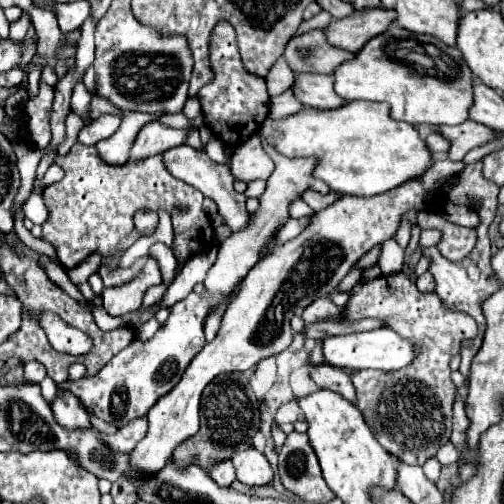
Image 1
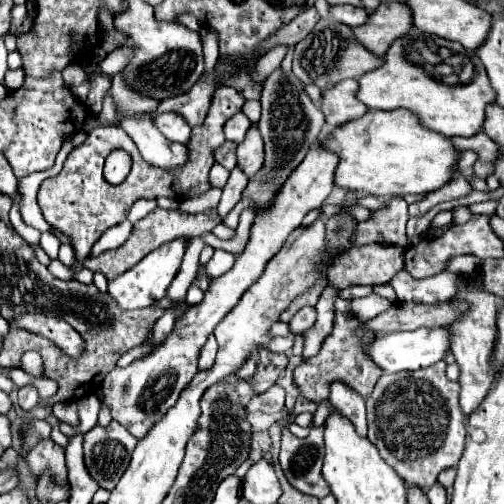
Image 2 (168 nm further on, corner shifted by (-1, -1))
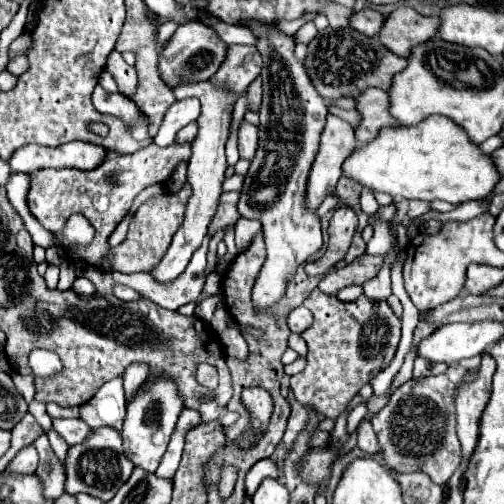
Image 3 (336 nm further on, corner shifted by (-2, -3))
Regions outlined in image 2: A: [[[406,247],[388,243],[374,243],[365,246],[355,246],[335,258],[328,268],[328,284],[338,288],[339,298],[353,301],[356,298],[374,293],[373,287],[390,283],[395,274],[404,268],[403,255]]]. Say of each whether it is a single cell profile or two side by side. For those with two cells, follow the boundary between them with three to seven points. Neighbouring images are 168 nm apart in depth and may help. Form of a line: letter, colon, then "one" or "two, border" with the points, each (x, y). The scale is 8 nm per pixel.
A: two, border (372, 287), (365, 284), (354, 284), (340, 291)

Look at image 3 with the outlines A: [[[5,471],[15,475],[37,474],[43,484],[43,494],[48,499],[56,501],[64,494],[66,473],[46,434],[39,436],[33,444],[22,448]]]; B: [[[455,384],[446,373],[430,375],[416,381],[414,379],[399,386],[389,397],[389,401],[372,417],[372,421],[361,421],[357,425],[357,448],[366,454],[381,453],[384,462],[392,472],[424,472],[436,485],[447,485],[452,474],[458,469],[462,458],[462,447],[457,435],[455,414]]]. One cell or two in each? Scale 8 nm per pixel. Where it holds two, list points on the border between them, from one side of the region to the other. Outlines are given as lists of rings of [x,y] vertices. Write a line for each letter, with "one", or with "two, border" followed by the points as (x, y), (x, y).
A: two, border (33, 444), (38, 454), (35, 472)
B: two, border (371, 421), (370, 423), (381, 452)

